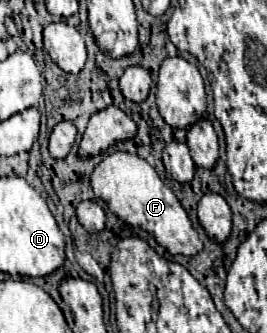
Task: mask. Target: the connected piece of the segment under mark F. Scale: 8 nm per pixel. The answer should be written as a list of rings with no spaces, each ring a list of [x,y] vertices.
[[[114,152],[104,156],[92,174],[92,188],[96,198],[104,200],[118,220],[146,230],[170,254],[196,256],[202,250],[202,242],[192,228],[186,210],[174,192],[160,180],[156,170],[140,156],[128,152]]]

